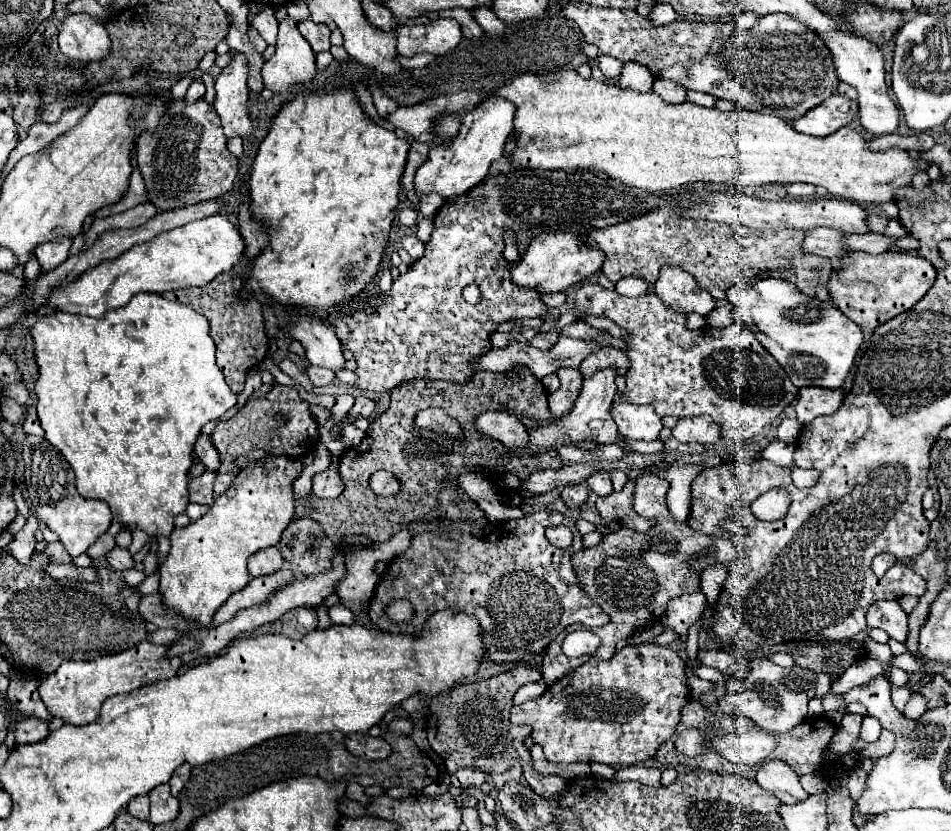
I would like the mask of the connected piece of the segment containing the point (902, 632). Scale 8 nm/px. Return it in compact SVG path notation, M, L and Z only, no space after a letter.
M876 601L866 611L868 627L878 627L886 631L892 639L906 643L908 637L908 613L898 601Z

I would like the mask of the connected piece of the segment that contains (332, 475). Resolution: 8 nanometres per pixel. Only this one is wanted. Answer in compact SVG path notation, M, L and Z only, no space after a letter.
M328 467L324 473L318 473L314 477L314 495L322 497L322 499L336 499L344 489L344 483L338 475L338 467Z

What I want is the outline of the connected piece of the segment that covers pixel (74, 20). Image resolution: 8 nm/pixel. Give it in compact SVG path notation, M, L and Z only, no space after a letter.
M86 13L68 15L58 35L60 51L74 61L90 63L104 59L110 53L110 39L106 27Z

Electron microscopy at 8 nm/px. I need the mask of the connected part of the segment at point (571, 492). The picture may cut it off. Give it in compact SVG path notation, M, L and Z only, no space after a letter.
M574 483L574 485L566 485L566 487L562 489L562 495L560 495L560 497L562 497L562 501L564 501L564 505L566 505L568 509L578 511L580 505L586 503L588 493L590 493L590 489L588 489L586 483Z

